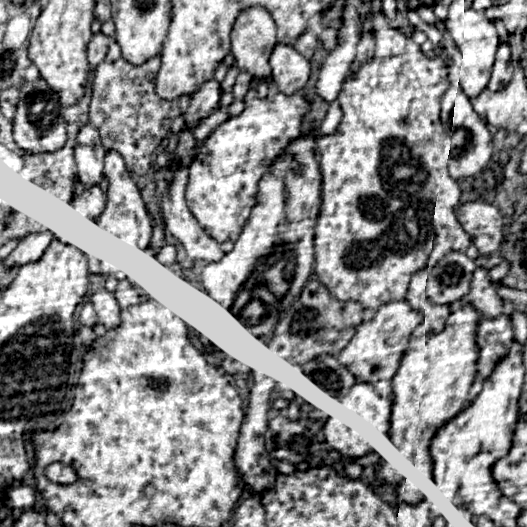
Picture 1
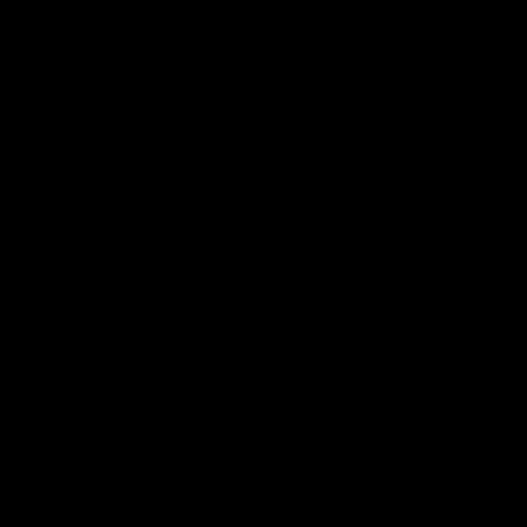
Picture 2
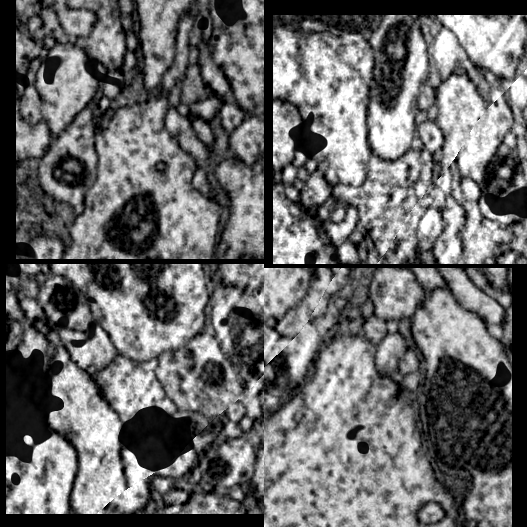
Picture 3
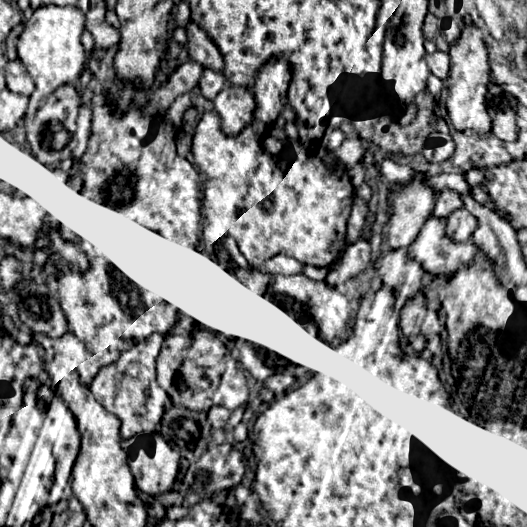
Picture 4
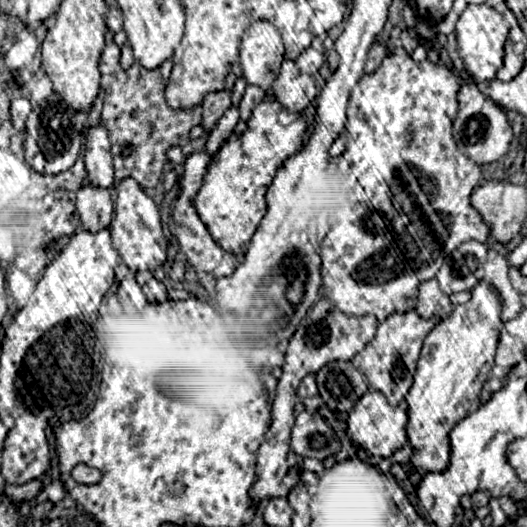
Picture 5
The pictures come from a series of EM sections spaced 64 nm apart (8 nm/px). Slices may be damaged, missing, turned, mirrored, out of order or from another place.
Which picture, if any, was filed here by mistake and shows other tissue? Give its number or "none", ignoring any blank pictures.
none

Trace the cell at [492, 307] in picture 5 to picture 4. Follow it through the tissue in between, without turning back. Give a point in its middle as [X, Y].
[103, 482]

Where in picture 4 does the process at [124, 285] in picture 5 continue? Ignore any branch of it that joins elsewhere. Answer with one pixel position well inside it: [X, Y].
[413, 315]

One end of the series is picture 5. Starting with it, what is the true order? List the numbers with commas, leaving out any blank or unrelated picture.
5, 1, 3, 4

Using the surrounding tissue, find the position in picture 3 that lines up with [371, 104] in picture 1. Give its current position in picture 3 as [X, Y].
[169, 170]

